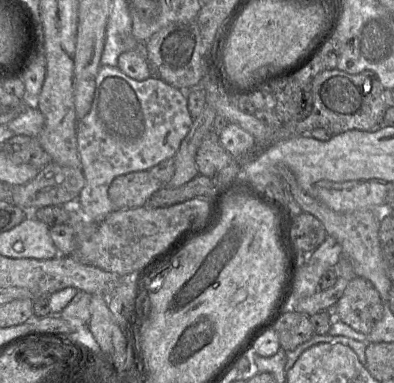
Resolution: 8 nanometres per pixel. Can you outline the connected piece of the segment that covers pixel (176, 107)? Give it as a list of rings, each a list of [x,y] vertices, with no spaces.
[[[105,65],[105,66],[100,66],[95,82],[96,82],[96,87],[95,87],[95,93],[92,101],[91,109],[86,116],[84,116],[82,119],[78,121],[77,128],[76,128],[77,149],[82,164],[82,171],[85,177],[85,185],[81,190],[76,203],[72,206],[65,206],[65,207],[70,207],[71,209],[79,209],[90,219],[94,221],[102,221],[107,215],[109,215],[112,211],[114,211],[114,205],[112,204],[112,201],[110,200],[108,194],[108,189],[112,181],[116,177],[127,173],[148,171],[153,166],[160,163],[161,161],[164,161],[169,158],[173,158],[176,152],[178,151],[182,140],[189,133],[192,126],[193,118],[191,117],[187,107],[187,95],[185,91],[182,91],[174,86],[169,85],[168,83],[164,82],[156,75],[152,75],[143,81],[137,81],[127,76],[118,67]]]

